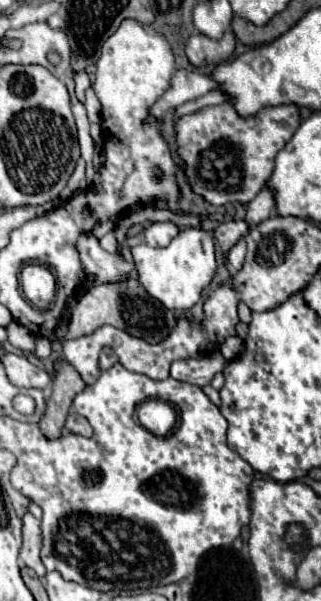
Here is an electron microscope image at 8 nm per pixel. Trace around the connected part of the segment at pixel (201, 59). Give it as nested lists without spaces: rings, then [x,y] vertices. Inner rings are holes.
[[[227,29],[221,39],[209,39],[207,35],[193,33],[185,47],[185,55],[195,67],[227,61],[233,55],[233,51],[235,51],[235,35],[231,29]]]

